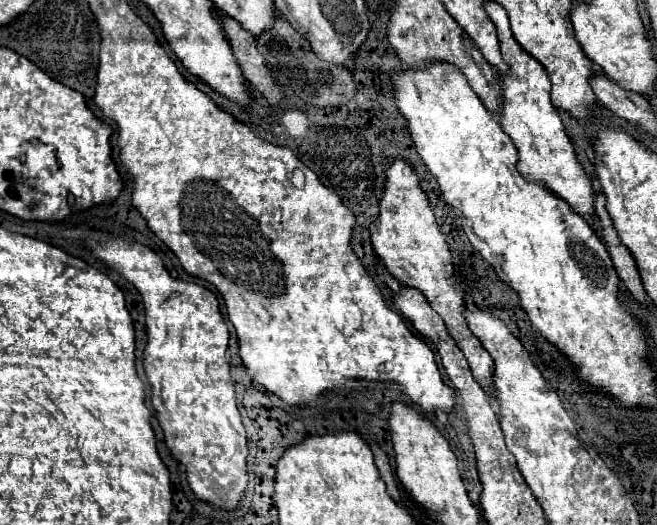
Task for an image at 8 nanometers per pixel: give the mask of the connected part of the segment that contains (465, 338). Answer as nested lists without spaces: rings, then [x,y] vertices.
[[[399,157],[393,163],[385,165],[385,187],[379,201],[379,217],[369,225],[369,231],[371,231],[371,243],[375,247],[375,253],[383,259],[389,273],[401,283],[409,287],[417,287],[419,291],[425,293],[433,309],[443,317],[451,337],[455,339],[463,355],[467,357],[473,377],[489,393],[493,359],[489,357],[481,341],[473,337],[461,313],[461,305],[465,303],[465,297],[459,291],[455,275],[453,275],[453,261],[451,261],[449,245],[437,227],[435,213],[429,207],[427,193],[421,189],[419,177],[415,169],[409,165],[409,161],[403,161]]]

